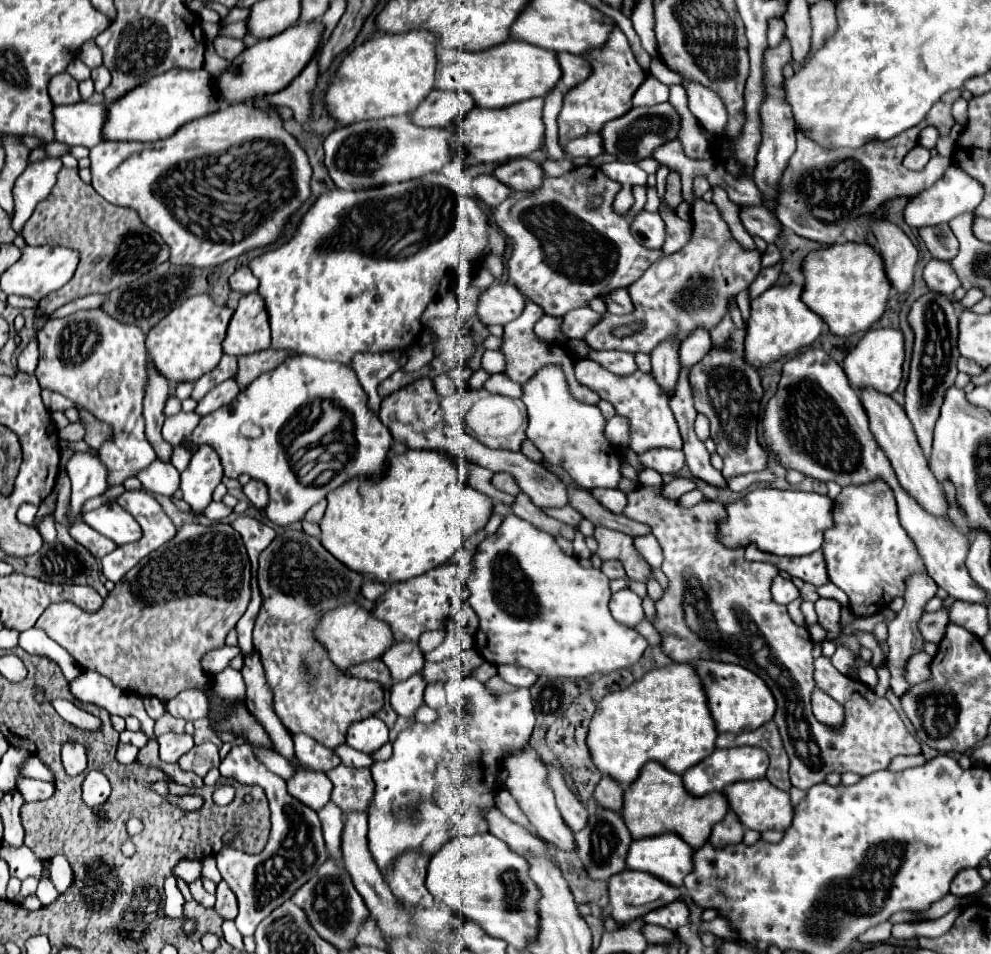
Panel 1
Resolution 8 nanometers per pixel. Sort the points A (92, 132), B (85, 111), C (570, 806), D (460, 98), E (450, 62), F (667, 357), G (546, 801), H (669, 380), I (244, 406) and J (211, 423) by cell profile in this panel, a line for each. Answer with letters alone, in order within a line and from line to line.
A B
C
D
E
F H
G
I J

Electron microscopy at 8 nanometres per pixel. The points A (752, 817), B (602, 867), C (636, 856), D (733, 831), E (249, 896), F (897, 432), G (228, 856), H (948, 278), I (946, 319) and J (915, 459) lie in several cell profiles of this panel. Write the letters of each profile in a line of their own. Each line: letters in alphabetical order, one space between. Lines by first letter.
A
B
C
D
E G
F J
H
I

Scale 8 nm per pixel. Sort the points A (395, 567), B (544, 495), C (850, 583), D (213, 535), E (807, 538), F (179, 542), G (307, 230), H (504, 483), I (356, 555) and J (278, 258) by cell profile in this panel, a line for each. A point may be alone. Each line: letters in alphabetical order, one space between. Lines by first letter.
A I
B
C
D F
E
G J
H

